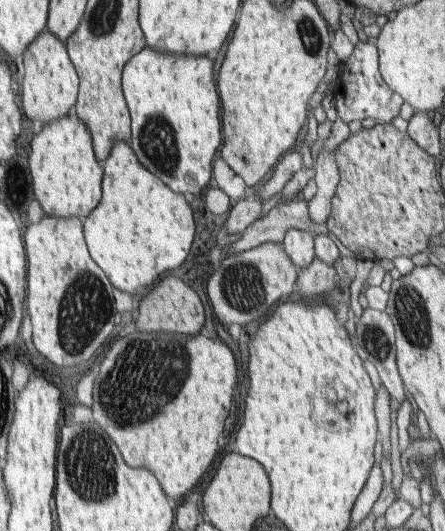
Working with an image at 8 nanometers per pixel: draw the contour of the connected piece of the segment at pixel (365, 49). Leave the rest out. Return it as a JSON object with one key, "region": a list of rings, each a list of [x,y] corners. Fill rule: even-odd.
{"region":[[[357,42],[351,56],[339,63],[339,76],[333,86],[336,101],[337,119],[349,124],[364,119],[374,120],[379,125],[391,125],[399,115],[403,99],[393,92],[379,73],[379,54],[377,46],[368,42]]]}

